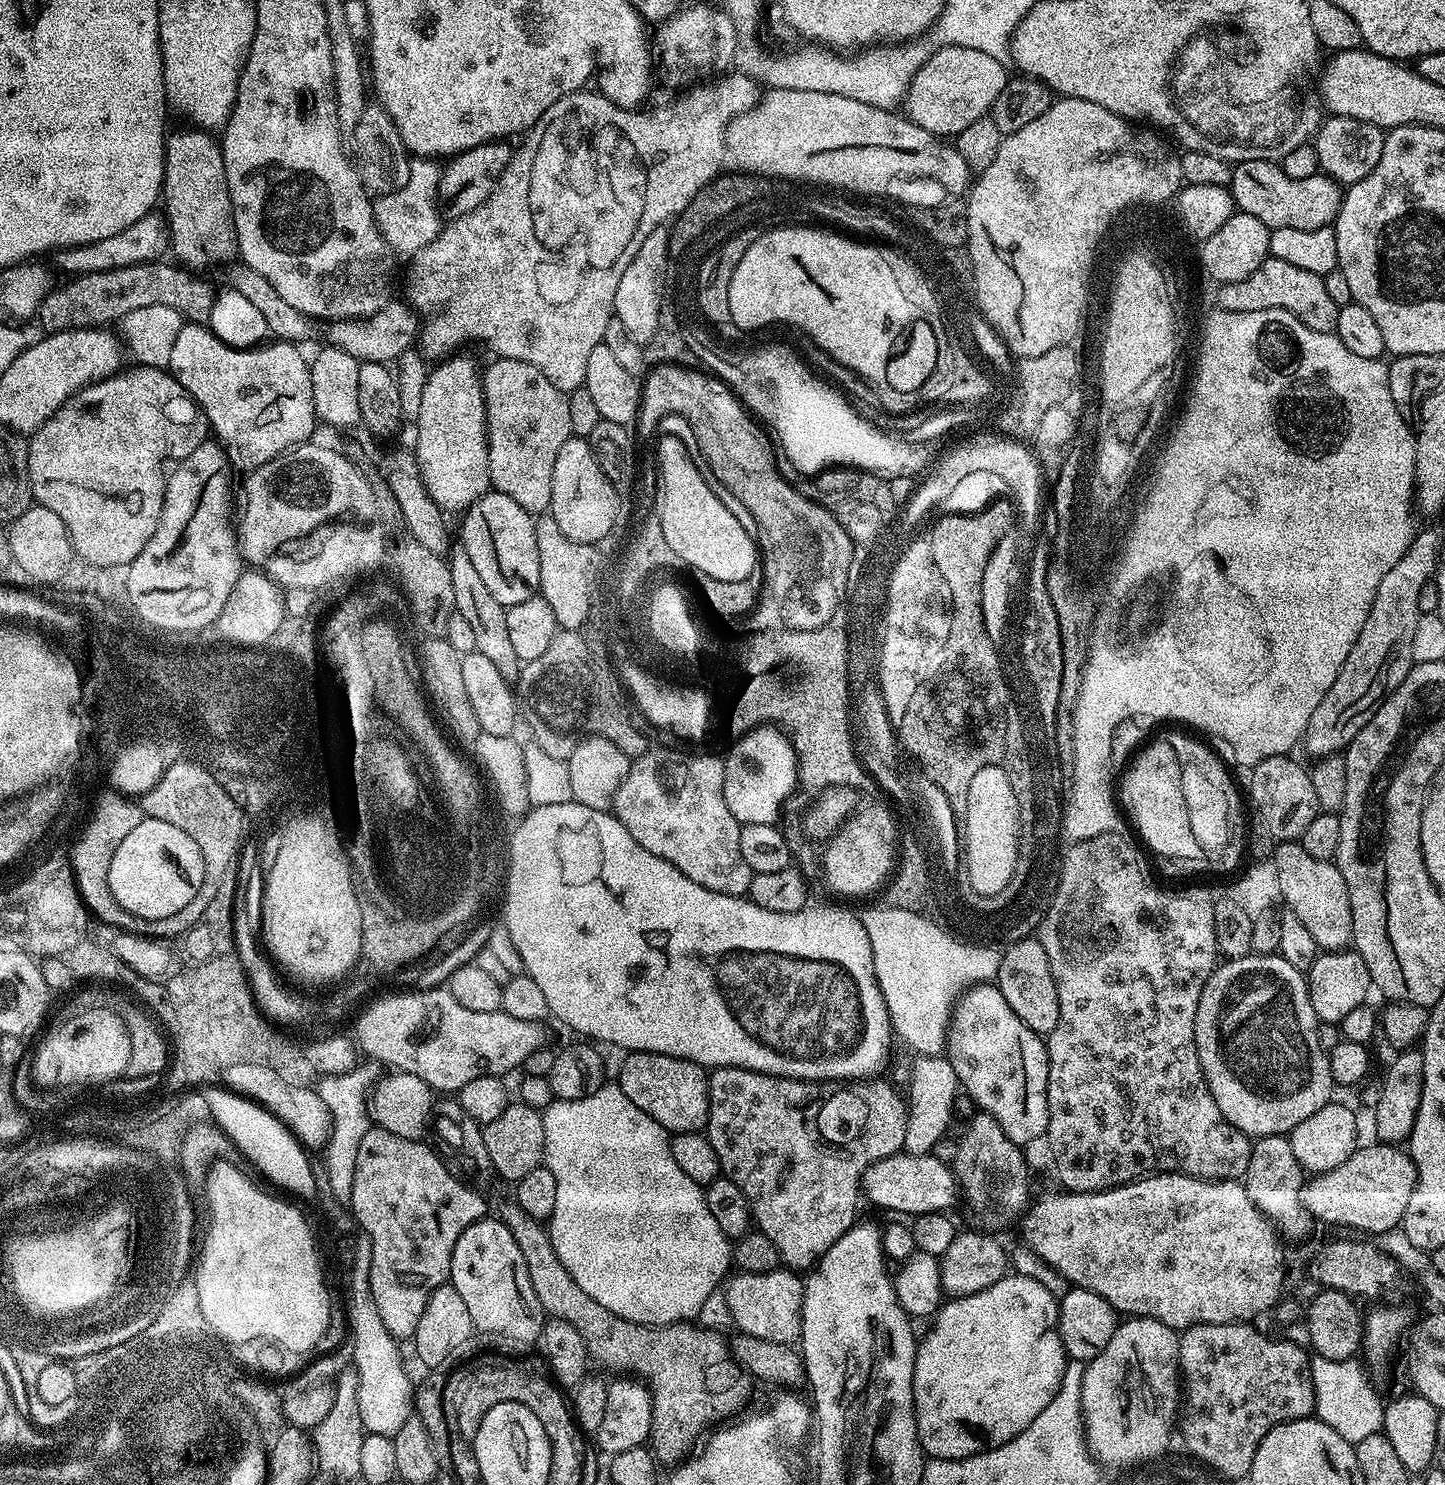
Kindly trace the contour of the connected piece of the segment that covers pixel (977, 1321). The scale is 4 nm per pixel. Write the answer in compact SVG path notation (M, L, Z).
M1019 1274L1003 1276L998 1282L994 1282L994 1286L978 1294L949 1299L936 1313L931 1324L932 1329L922 1336L916 1350L914 1382L912 1383L914 1406L916 1407L916 1436L920 1439L921 1448L931 1459L961 1460L976 1456L979 1452L987 1452L989 1448L1002 1446L1018 1434L1022 1434L1022 1430L1026 1430L1026 1426L1030 1426L1030 1422L1034 1422L1034 1418L1038 1418L1038 1414L1042 1414L1042 1410L1050 1406L1054 1394L1060 1389L1066 1353L1064 1344L1060 1341L1060 1302L1057 1293L1052 1292L1045 1284L1038 1282L1035 1278L1026 1278Z

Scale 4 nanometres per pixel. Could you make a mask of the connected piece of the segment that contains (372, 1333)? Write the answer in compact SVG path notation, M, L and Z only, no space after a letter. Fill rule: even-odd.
M352 1270L348 1274L348 1284L350 1285L350 1298L348 1300L348 1318L352 1328L352 1363L357 1369L357 1394L359 1417L362 1418L365 1431L372 1435L382 1434L384 1437L394 1438L402 1428L404 1422L414 1414L412 1408L412 1384L408 1380L406 1370L402 1364L402 1358L398 1348L399 1343L393 1338L386 1326L382 1324L382 1318L378 1315L377 1306L374 1305L372 1287L369 1282L370 1270L364 1274L364 1278L358 1278L358 1274Z

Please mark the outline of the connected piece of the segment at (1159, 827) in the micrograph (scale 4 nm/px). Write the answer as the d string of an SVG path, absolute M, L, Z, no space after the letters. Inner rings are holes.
M1158 738L1153 744L1150 743L1145 743L1123 769L1118 780L1119 803L1136 823L1145 846L1150 851L1157 852L1157 857L1195 862L1194 860L1204 856L1204 852L1190 828L1178 755L1165 738Z

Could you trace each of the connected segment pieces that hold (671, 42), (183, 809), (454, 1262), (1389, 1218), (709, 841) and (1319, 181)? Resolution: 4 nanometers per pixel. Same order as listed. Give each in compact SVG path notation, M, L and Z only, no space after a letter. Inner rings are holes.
M704 4L698 5L697 8L687 8L687 6L684 6L684 7L681 7L679 11L677 11L675 16L668 17L657 28L660 28L660 29L657 30L656 36L654 32L654 44L655 44L655 47L658 49L659 71L661 68L661 70L664 72L716 72L712 74L720 74L720 73L723 73L725 70L731 69L733 67L736 54L738 51L738 43L736 44L736 40L738 41L738 33L736 31L736 27L734 27L734 25L732 24L732 20L728 17L727 12L723 10L717 10L717 12L711 12L711 10L708 9L707 6Z
M182 758L178 762L173 763L173 765L167 767L165 773L162 775L160 781L152 790L148 793L143 794L140 798L140 807L143 813L149 818L162 822L167 822L170 826L175 826L182 830L184 834L188 834L190 838L194 839L195 845L199 848L199 854L202 856L202 886L205 891L209 891L213 887L220 888L220 886L236 886L237 874L238 874L238 857L240 855L240 848L244 843L244 820L246 820L245 813L238 807L237 802L235 802L231 791L227 791L200 763L199 761L193 760L194 762L188 761L188 758Z
M485 1218L466 1226L454 1242L454 1254L450 1258L448 1271L450 1282L462 1302L466 1302L466 1310L472 1319L473 1329L477 1333L489 1332L492 1336L501 1336L520 1348L531 1349L536 1343L546 1319L544 1308L538 1302L538 1294L534 1294L534 1286L530 1282L530 1274L526 1270L526 1258L522 1258L522 1250L518 1250L518 1242L514 1242L514 1234L499 1218Z
M1371 1142L1357 1147L1342 1166L1313 1175L1300 1189L1300 1197L1313 1221L1357 1228L1357 1233L1382 1233L1397 1227L1410 1206L1410 1194L1416 1185L1416 1164L1403 1147Z
M646 751L629 763L626 778L612 799L611 811L642 850L670 862L698 886L727 896L747 893L754 874L738 846L742 825L726 806L721 757Z
M1251 160L1235 165L1232 169L1230 185L1233 205L1246 214L1254 214L1269 230L1273 228L1289 228L1290 230L1316 230L1329 227L1340 212L1340 203L1344 201L1341 185L1323 174L1310 178L1290 178L1279 163L1270 160Z

